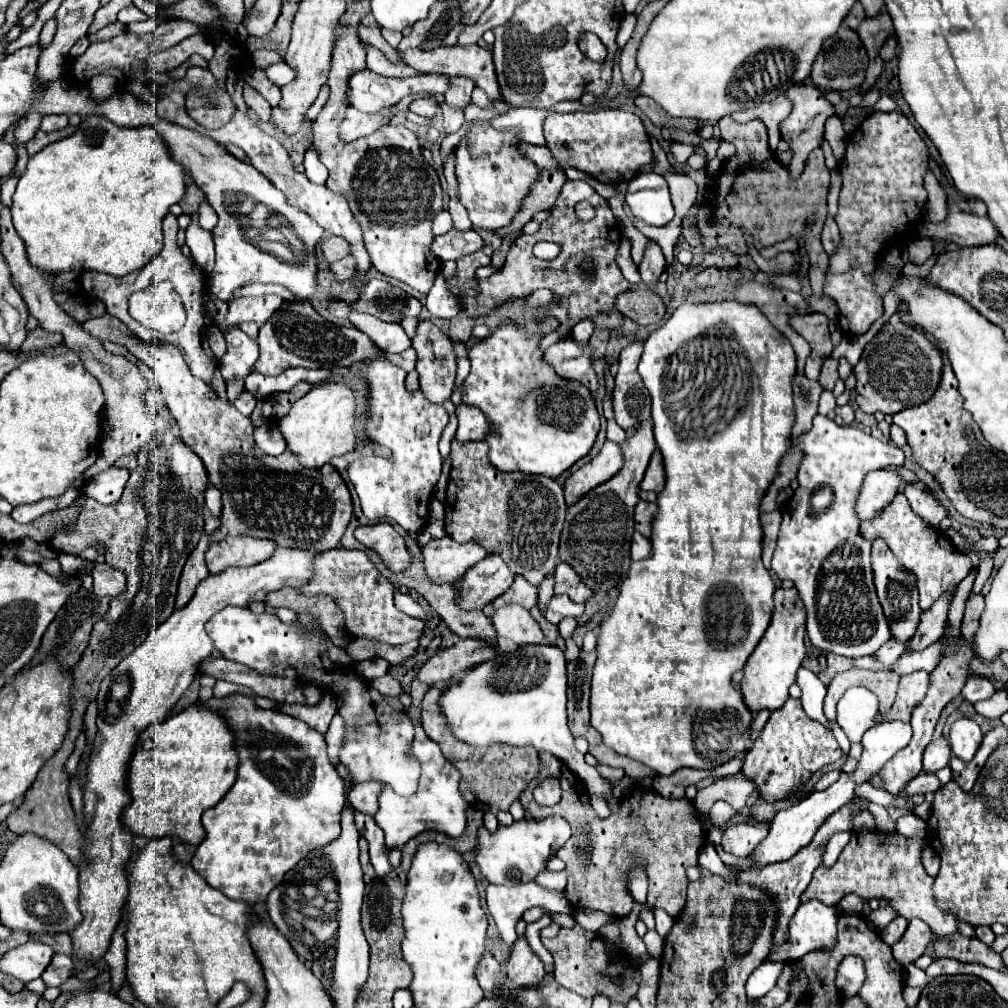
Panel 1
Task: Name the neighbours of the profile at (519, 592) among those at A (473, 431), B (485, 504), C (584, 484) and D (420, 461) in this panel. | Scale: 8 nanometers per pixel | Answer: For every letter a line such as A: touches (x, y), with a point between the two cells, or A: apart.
A: apart
B: touches (527, 579)
C: apart
D: apart

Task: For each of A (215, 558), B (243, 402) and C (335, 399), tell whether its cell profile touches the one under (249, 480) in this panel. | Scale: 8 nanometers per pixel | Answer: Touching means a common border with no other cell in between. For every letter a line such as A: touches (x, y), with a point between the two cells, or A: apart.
A: touches (235, 534)
B: touches (240, 411)
C: touches (301, 463)

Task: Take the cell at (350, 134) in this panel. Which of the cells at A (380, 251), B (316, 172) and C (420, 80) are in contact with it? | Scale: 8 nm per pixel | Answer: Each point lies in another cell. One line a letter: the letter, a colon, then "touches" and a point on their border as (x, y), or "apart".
A: touches (358, 138)
B: apart
C: touches (368, 112)

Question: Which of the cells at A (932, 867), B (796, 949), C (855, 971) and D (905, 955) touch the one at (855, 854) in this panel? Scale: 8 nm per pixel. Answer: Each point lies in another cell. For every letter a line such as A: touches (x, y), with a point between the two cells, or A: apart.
A: touches (924, 866)
B: touches (819, 901)
C: apart
D: touches (924, 921)

